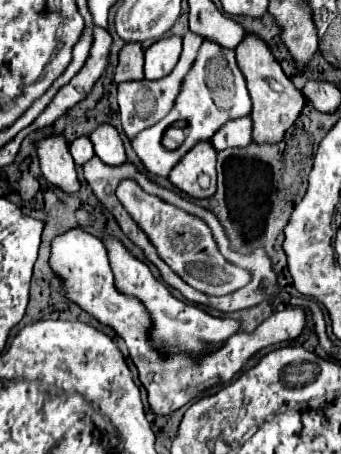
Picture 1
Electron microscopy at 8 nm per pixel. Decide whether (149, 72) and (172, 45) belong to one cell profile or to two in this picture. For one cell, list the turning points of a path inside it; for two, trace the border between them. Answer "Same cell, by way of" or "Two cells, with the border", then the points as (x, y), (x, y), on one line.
Same cell, by way of (159, 58)

